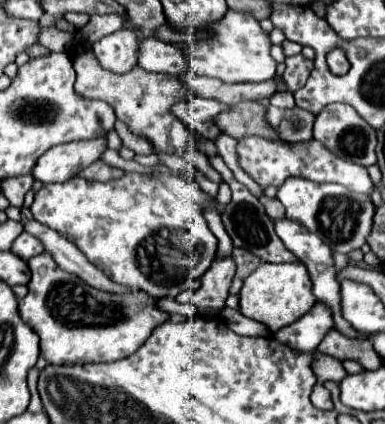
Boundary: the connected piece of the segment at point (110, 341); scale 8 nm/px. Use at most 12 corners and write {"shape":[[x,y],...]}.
{"shape":[[30,258],[18,310],[48,364],[126,358],[168,314]]}

